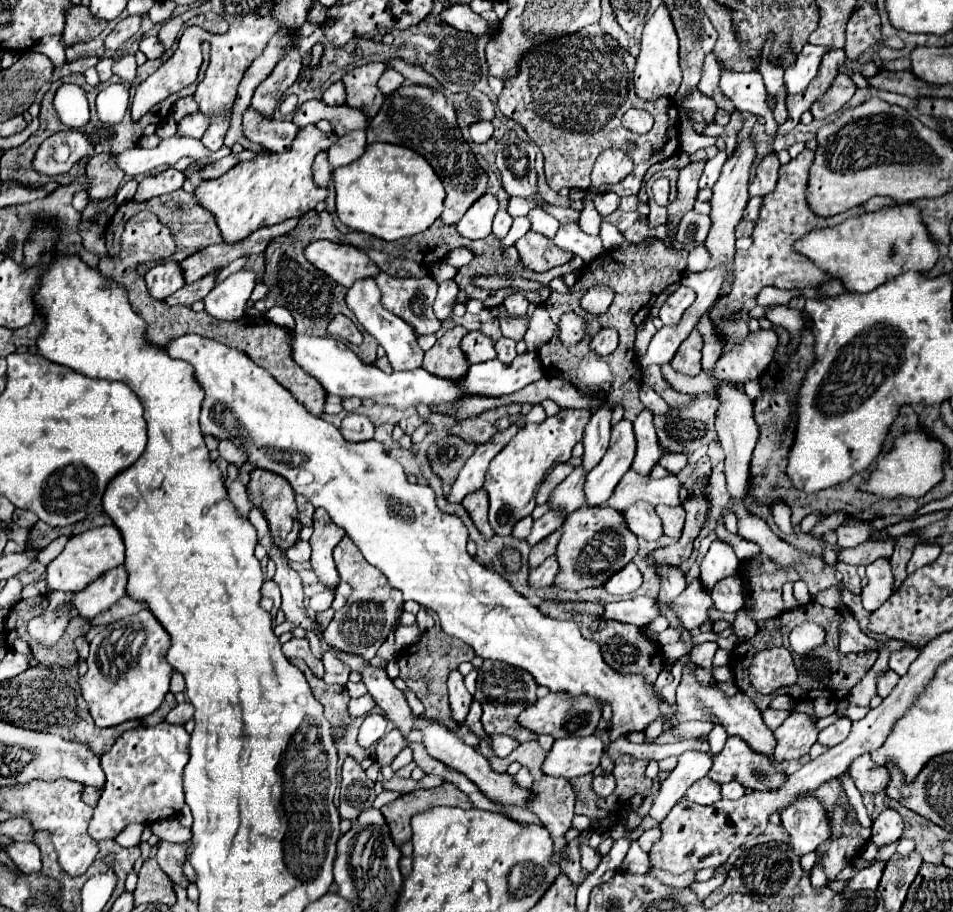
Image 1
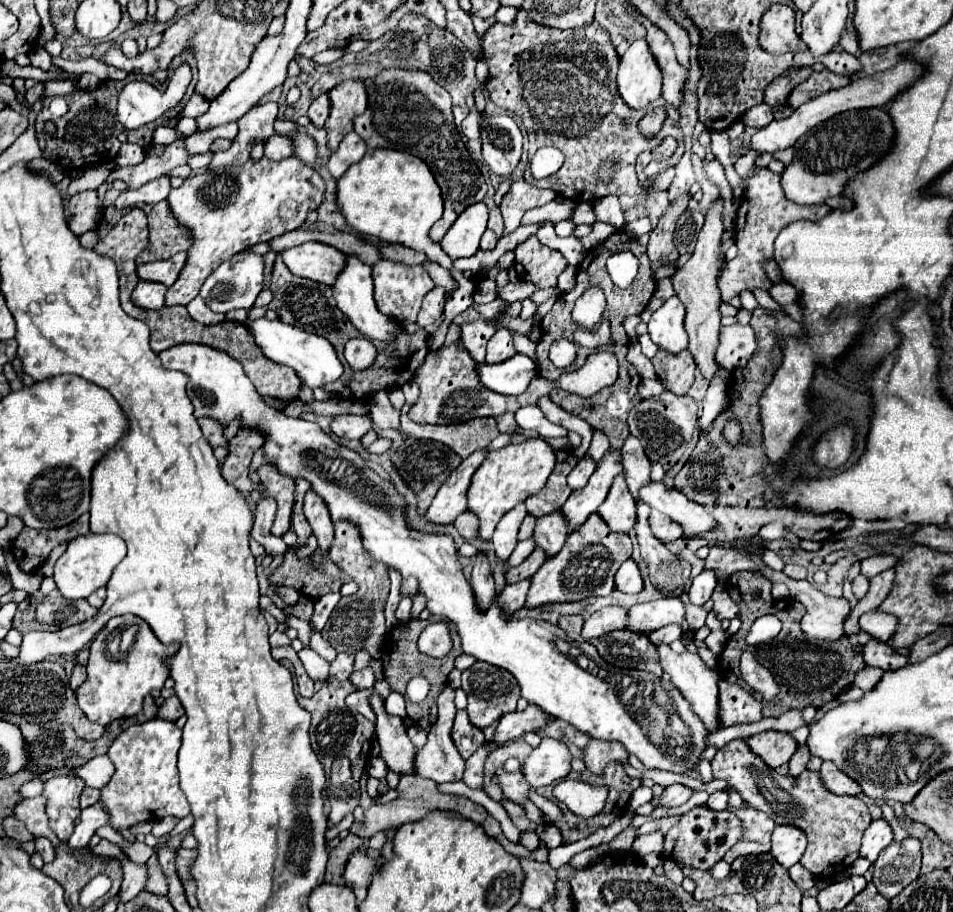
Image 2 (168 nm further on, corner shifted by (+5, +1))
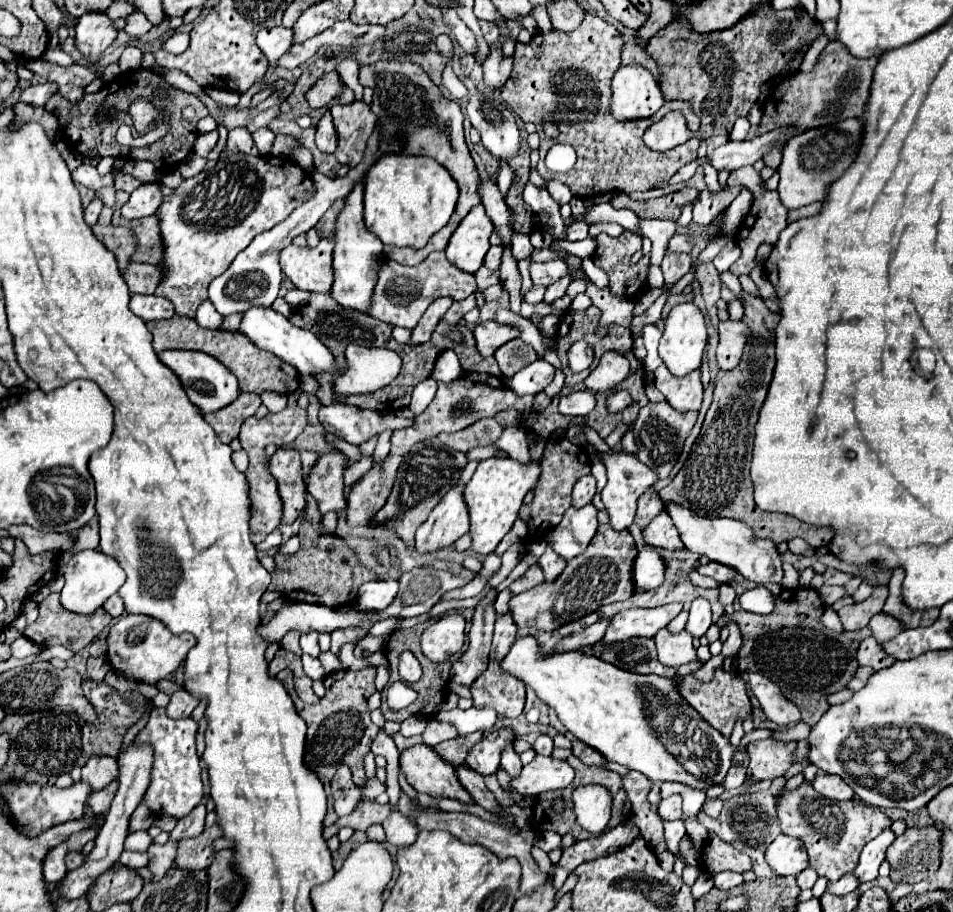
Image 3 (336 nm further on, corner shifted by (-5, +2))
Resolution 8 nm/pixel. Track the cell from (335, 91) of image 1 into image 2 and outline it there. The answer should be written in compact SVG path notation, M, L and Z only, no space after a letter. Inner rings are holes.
M322 93L320 97L316 97L312 101L312 105L308 109L308 117L312 119L314 125L320 127L320 125L324 125L324 121L328 119L328 115L330 115L330 99L328 99L326 93Z

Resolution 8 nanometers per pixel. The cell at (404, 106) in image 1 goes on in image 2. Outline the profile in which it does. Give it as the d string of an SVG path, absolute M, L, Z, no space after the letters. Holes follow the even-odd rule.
M386 69L368 89L368 109L354 119L354 131L366 141L368 149L396 149L420 157L436 177L444 197L444 215L434 223L430 237L440 243L448 227L472 203L486 197L488 185L472 161L452 117L450 95L424 71Z

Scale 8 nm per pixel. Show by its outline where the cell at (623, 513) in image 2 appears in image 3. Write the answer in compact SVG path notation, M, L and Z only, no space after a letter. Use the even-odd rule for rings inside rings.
M586 444L588 452L598 454L598 458L602 460L602 464L606 466L608 472L608 484L602 490L602 502L606 506L606 512L610 516L610 522L614 524L616 530L626 530L632 522L634 522L634 512L636 512L636 502L638 498L658 480L656 472L652 472L652 468L644 466L636 454L624 452L624 450L610 450L610 452L598 452L592 444Z

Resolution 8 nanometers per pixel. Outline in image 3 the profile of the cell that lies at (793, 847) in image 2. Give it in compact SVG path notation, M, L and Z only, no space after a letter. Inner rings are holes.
M780 834L766 848L766 864L776 876L796 876L808 868L808 854L798 840Z

